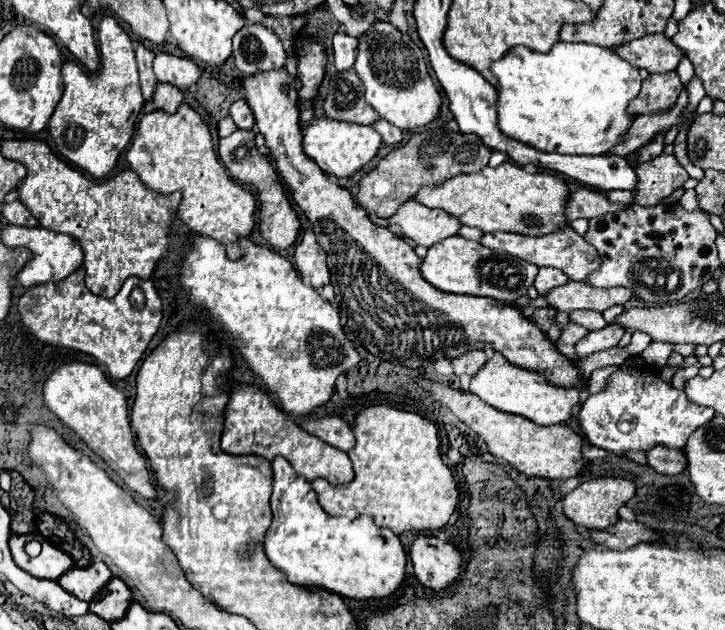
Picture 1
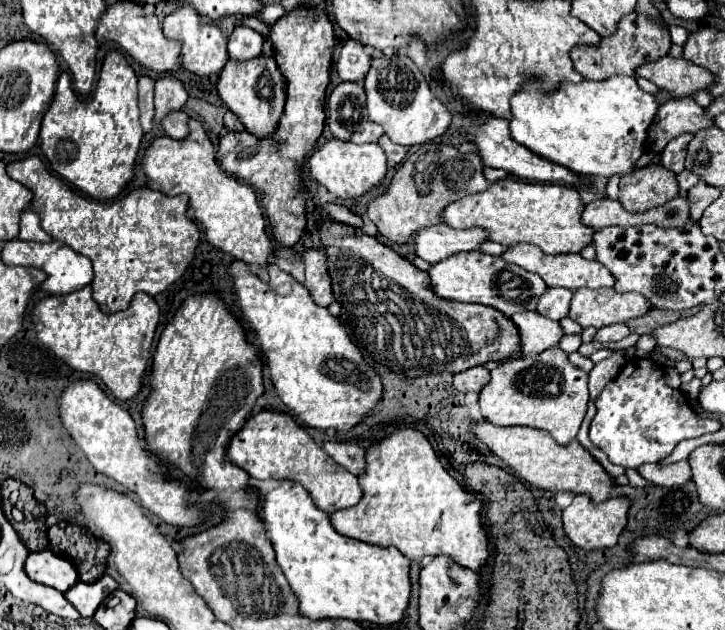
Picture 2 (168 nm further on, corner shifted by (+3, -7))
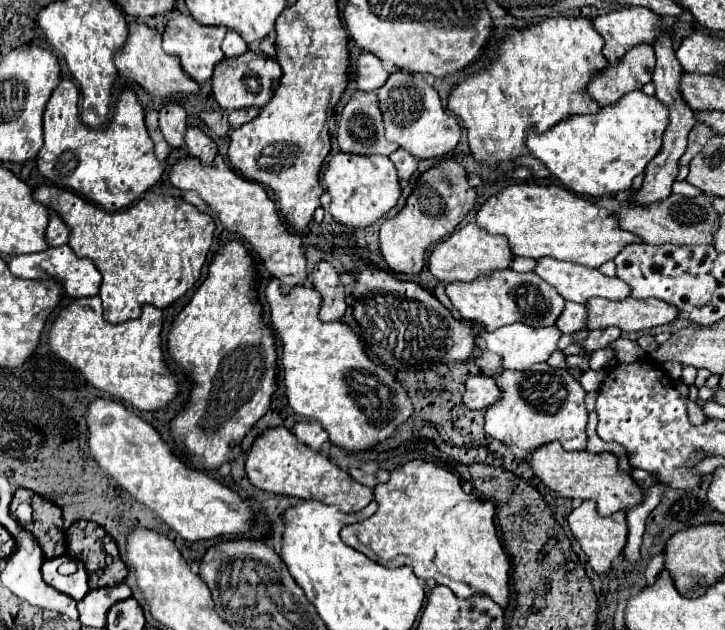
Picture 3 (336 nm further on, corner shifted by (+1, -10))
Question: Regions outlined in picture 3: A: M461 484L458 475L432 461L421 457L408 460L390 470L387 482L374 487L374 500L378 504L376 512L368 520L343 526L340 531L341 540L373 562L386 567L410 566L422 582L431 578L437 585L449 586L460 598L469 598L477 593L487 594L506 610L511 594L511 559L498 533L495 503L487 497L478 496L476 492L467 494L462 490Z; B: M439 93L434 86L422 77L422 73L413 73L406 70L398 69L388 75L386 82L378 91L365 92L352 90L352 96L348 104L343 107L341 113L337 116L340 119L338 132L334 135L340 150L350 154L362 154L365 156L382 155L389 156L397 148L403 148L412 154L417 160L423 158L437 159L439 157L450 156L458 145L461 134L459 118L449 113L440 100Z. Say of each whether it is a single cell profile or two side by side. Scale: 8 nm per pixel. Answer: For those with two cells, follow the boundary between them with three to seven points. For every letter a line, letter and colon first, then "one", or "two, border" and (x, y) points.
A: one
B: two, border (376, 92), (384, 134), (399, 147)

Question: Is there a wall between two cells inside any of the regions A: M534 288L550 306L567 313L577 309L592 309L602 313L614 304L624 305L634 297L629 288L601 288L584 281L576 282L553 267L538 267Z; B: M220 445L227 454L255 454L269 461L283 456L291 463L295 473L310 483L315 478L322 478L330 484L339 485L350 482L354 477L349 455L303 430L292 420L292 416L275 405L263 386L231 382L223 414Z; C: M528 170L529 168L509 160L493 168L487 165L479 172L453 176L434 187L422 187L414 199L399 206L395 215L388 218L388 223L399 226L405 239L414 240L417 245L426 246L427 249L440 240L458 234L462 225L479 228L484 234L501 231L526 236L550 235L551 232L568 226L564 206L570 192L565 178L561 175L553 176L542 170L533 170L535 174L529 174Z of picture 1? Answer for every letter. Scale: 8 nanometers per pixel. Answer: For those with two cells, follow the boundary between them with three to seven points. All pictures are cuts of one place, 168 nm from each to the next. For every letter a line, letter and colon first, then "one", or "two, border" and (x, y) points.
A: two, border (570, 279), (555, 286), (541, 294)
B: one
C: two, border (415, 197), (419, 203), (446, 211), (462, 224)

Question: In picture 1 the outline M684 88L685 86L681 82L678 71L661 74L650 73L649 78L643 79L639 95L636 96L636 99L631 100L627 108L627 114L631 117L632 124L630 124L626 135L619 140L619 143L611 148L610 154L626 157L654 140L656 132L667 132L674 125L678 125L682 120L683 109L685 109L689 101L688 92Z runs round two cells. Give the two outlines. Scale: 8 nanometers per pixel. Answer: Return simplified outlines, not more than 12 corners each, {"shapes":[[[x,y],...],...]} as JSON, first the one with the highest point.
{"shapes":[[[678,71],[650,73],[627,114],[670,112],[684,88]],[[683,89],[670,112],[636,116],[610,154],[626,157],[682,120]]]}

